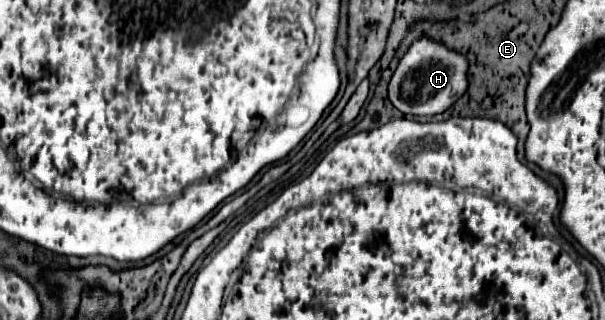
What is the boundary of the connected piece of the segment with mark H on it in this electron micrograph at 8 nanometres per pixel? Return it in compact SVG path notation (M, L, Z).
M427 36L417 38L399 60L389 82L389 102L403 114L435 116L449 110L467 90L467 56L447 48L443 42L431 42Z

